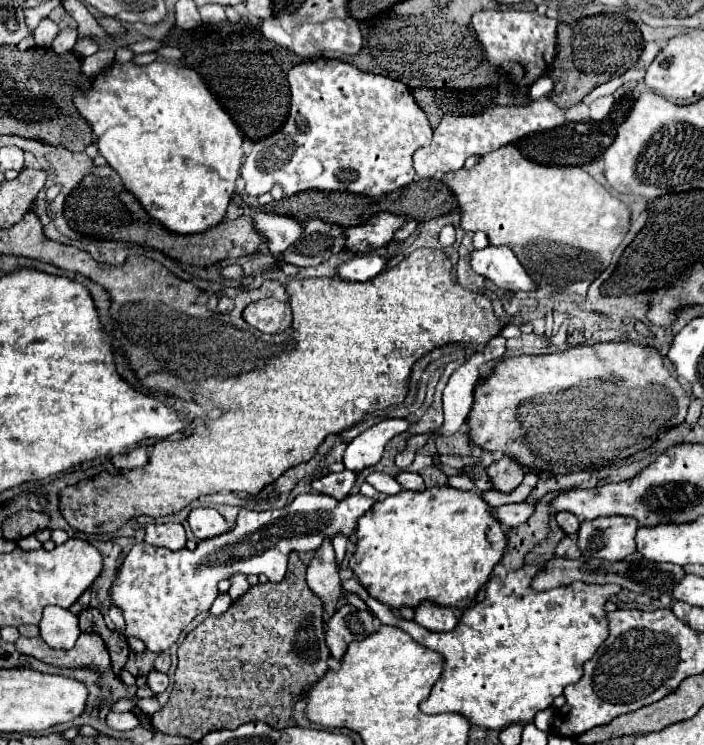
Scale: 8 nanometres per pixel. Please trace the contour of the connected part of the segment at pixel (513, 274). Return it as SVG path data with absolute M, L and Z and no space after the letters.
M488 246L484 250L474 250L472 270L492 280L498 288L504 288L510 292L516 292L516 290L530 292L538 288L508 246L498 246L498 248Z

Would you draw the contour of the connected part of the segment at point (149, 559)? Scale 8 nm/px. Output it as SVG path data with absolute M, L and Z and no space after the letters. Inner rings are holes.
M300 494L292 504L280 510L240 510L236 526L210 540L202 540L196 550L166 550L146 542L136 542L124 564L120 566L110 590L112 602L124 610L126 638L140 638L148 650L162 654L180 636L180 632L200 612L210 610L218 596L218 582L234 572L266 574L270 582L280 582L286 574L290 552L314 552L322 540L332 538L336 532L350 536L358 518L374 504L374 498L362 494L350 494L344 500L336 500L326 494Z

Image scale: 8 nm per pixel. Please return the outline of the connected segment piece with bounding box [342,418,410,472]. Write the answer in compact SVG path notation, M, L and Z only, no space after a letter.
M390 418L390 420L378 422L376 426L368 428L360 436L356 436L348 444L344 458L342 458L346 470L362 472L364 468L374 466L382 458L386 442L390 442L394 436L402 434L408 428L410 428L410 422L406 422L402 418Z

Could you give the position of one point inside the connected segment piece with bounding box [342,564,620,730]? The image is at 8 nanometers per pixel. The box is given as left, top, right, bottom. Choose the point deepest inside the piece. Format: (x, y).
(509, 657)

